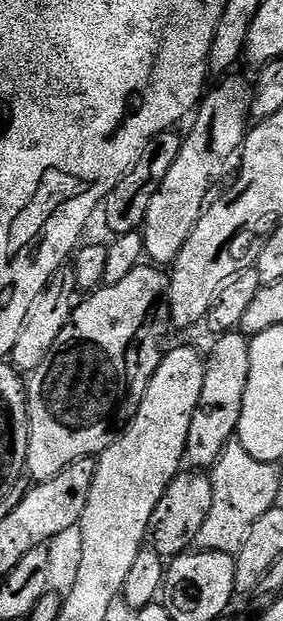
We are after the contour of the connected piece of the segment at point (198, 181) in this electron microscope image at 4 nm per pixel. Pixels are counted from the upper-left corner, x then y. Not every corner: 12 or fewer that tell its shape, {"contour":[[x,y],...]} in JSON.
{"contour":[[250,79],[202,97],[143,227],[144,257],[172,267],[242,149]]}

